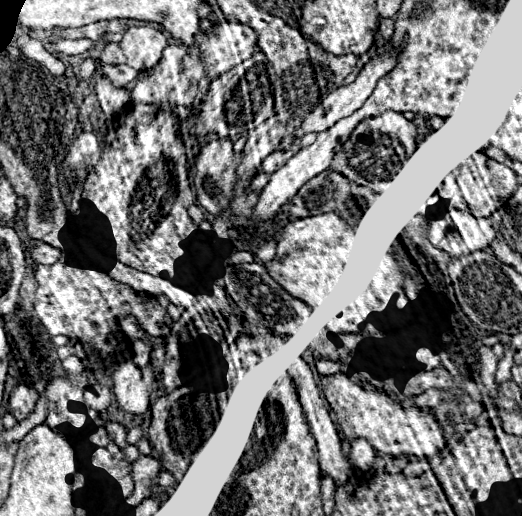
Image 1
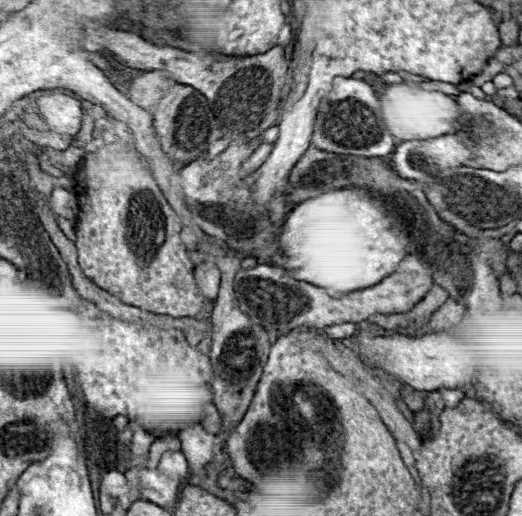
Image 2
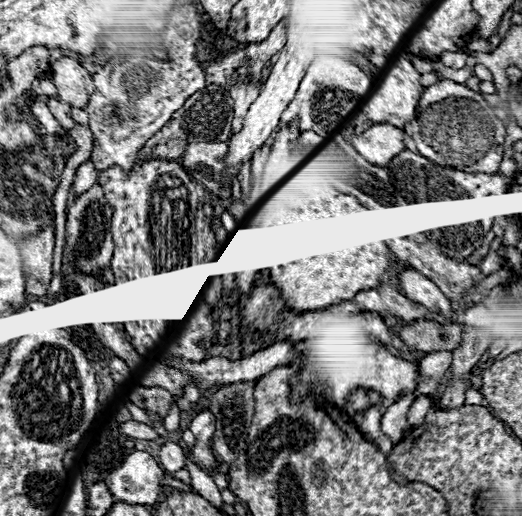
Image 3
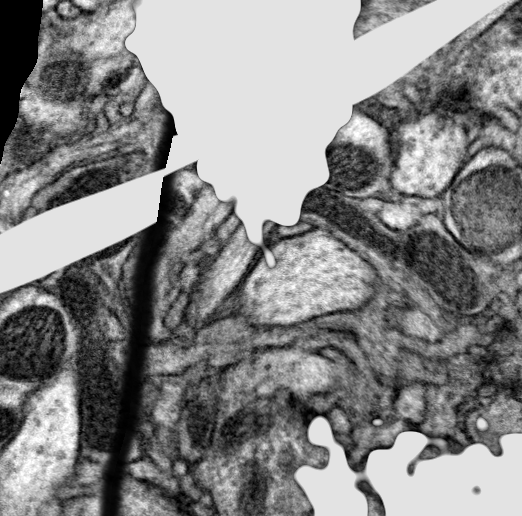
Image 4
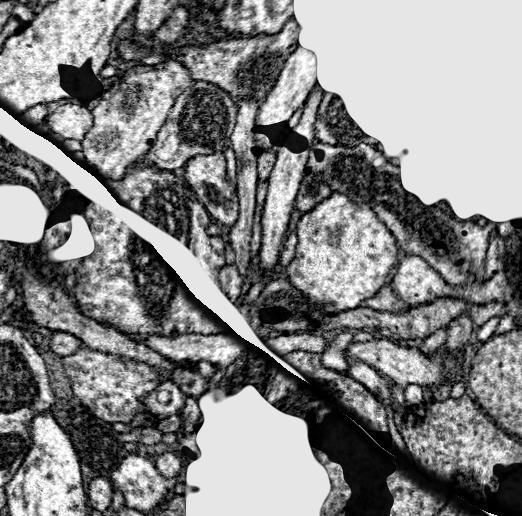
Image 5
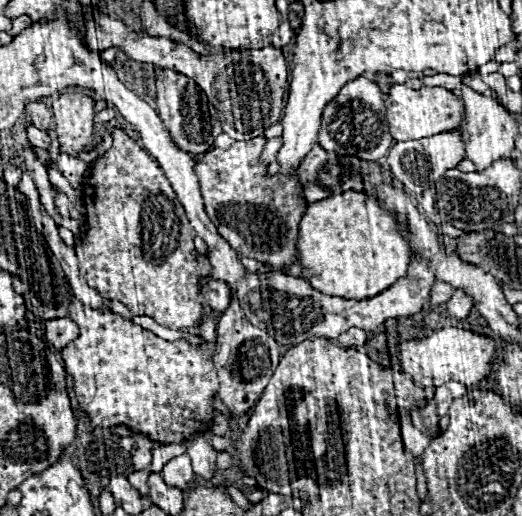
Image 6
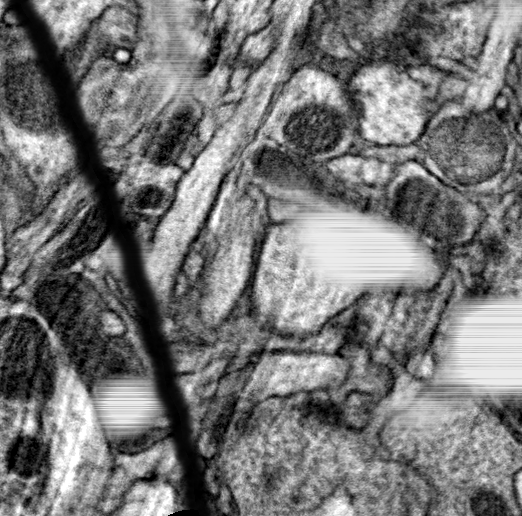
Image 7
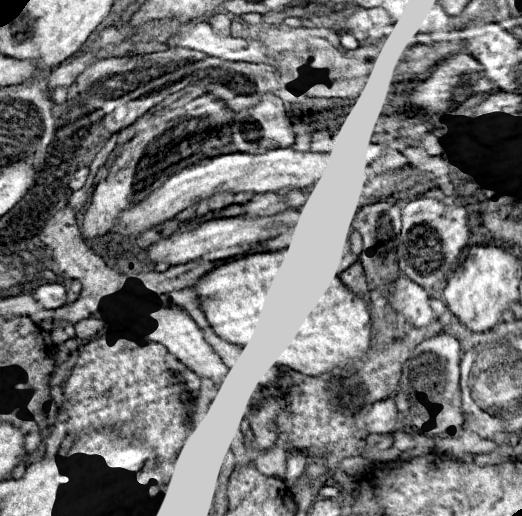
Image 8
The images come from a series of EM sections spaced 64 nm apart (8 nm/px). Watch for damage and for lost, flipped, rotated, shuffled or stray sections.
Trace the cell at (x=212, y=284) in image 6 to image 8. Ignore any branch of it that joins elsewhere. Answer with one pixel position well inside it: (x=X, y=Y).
(x=217, y=202)

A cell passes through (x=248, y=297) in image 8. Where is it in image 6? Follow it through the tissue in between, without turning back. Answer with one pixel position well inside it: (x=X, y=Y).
(x=352, y=242)

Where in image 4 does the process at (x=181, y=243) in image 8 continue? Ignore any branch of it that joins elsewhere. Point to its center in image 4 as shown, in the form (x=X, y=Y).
(x=232, y=263)

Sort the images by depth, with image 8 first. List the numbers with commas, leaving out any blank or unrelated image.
8, 7, 4, 3, 5, 1, 2, 6

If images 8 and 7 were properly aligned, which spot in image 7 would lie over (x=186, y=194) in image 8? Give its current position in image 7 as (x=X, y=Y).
(x=163, y=276)

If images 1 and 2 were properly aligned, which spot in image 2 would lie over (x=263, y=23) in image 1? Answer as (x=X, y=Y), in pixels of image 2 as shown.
(x=181, y=62)

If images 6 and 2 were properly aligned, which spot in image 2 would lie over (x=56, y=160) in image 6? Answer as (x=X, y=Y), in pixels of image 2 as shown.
(x=47, y=152)

